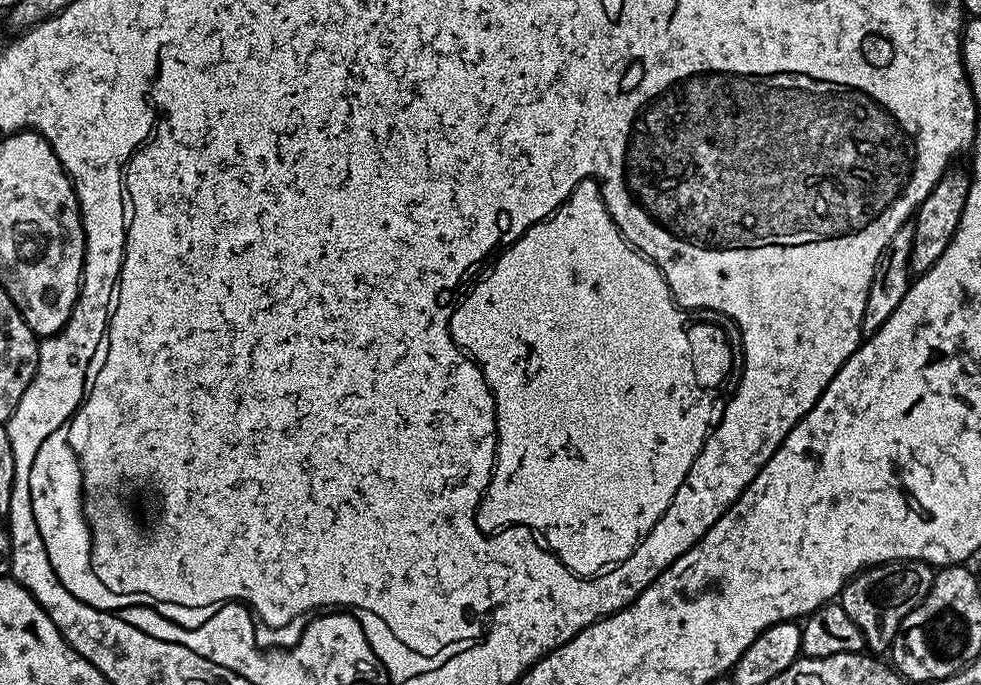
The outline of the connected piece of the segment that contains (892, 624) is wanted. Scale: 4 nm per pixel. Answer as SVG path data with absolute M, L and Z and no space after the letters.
M891 560L888 564L865 568L844 585L838 603L846 614L850 614L850 618L854 618L858 630L862 630L869 653L884 654L891 649L902 618L906 618L906 614L917 608L926 594L930 594L933 575L933 565L921 560Z

